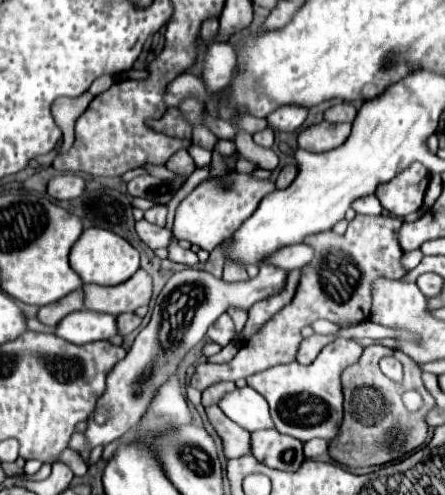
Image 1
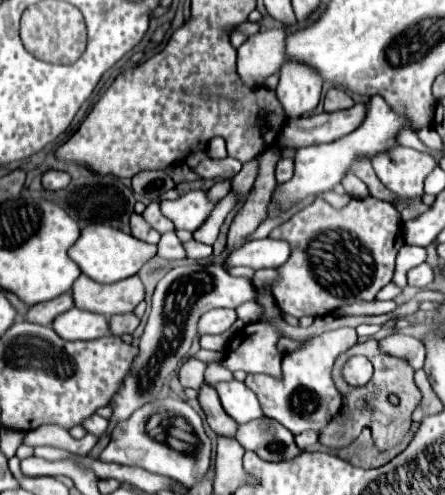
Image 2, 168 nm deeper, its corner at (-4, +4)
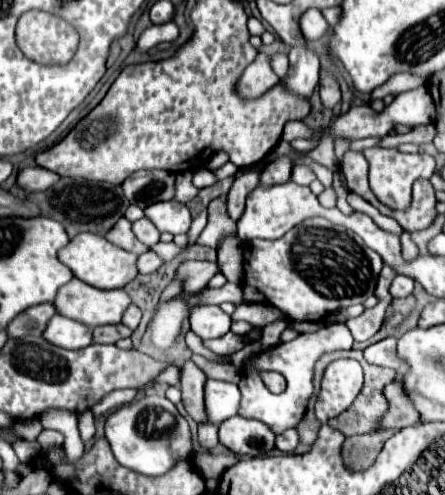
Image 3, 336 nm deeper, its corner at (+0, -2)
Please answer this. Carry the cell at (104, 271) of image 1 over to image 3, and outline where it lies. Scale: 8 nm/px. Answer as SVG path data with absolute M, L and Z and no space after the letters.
M77 234L61 252L59 252L59 260L69 266L75 274L75 278L95 286L95 288L123 288L125 284L129 284L139 272L137 272L137 254L135 252L127 252L115 244L111 244L107 238L97 236L97 234Z

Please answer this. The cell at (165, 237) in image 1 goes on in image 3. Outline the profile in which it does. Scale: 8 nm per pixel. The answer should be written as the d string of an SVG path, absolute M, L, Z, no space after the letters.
M121 218L121 220L115 224L115 230L107 232L105 238L107 238L109 242L113 242L115 246L125 248L125 250L131 250L131 252L137 252L137 254L143 254L143 252L149 250L145 244L141 244L141 242L135 238L135 234L133 234L133 230L131 230L131 222L129 222L127 218Z

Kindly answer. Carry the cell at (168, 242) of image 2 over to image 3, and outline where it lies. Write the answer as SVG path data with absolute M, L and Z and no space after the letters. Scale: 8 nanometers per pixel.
M149 250L149 252L145 252L145 254L139 256L139 272L141 274L155 272L161 264L163 264L163 258L159 254L155 254L153 250Z

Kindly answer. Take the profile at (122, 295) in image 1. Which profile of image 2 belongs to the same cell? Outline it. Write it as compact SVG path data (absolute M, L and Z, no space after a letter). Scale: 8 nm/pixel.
M81 274L71 288L71 296L79 310L89 310L111 318L113 314L133 312L145 298L145 288L139 276L131 276L115 284L99 284Z

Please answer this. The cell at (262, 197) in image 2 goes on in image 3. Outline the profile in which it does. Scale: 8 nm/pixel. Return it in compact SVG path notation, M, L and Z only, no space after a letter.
M253 168L243 170L243 174L235 178L235 182L227 194L227 212L235 222L243 214L245 200L255 190L255 186L259 186L259 172Z

